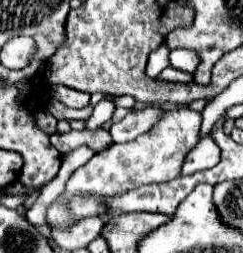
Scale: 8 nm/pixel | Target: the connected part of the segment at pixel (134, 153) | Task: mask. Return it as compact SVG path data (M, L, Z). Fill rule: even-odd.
M190 107L170 109L170 111L166 111L166 117L162 117L158 121L158 125L154 125L154 129L150 129L142 137L128 141L128 143L112 145L112 147L96 153L86 165L78 167L72 173L72 177L66 183L64 193L50 205L50 209L48 209L50 227L68 227L76 221L68 213L68 199L76 193L80 193L80 195L96 193L96 195L112 197L112 195L130 191L138 185L162 183L162 181L170 181L174 177L178 177L184 155L198 143L198 127L200 127L198 111L194 111Z

